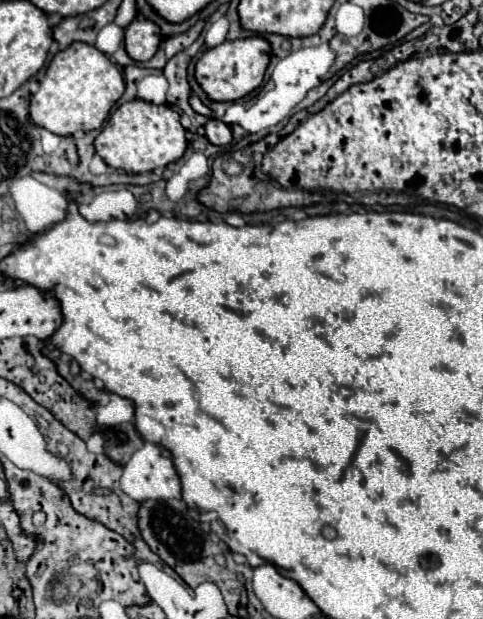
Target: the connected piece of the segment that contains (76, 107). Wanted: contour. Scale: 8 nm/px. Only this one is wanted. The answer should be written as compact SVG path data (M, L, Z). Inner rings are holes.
M71 43L65 51L53 55L39 91L31 97L31 121L55 135L73 135L75 131L99 129L111 107L123 95L123 73L105 53L87 43Z

